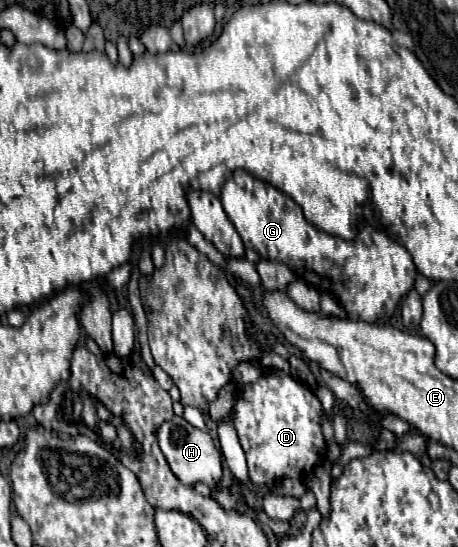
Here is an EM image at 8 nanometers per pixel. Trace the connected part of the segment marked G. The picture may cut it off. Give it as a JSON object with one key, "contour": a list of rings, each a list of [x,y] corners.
{"contour":[[[236,169],[232,177],[226,179],[220,191],[220,201],[230,223],[236,227],[240,239],[244,241],[246,249],[256,251],[262,259],[280,261],[288,265],[300,281],[306,281],[310,287],[334,295],[346,307],[350,319],[382,321],[384,317],[394,313],[400,299],[414,287],[414,279],[418,271],[414,267],[410,253],[402,245],[392,241],[382,229],[364,225],[364,221],[360,221],[360,233],[356,233],[356,239],[352,241],[344,241],[340,237],[328,235],[304,219],[302,209],[292,201],[292,197],[280,193],[280,189],[276,189],[274,185],[268,185],[258,177],[252,177],[252,173],[244,169]]]}

